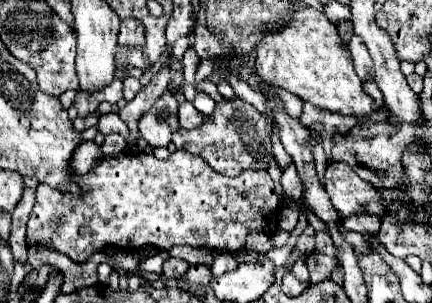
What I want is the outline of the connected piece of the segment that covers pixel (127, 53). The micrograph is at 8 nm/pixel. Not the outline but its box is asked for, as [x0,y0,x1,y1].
[115,46,147,78]

